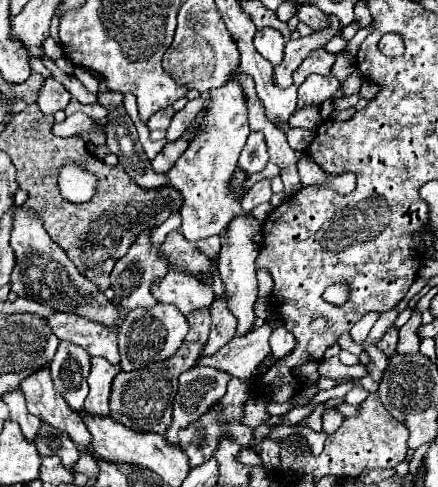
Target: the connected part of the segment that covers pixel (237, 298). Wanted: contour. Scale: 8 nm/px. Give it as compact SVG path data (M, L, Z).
M238 215L238 217L234 217L234 221L228 223L228 231L224 231L220 235L222 251L220 251L220 257L218 257L218 269L220 269L220 277L226 285L228 307L234 313L234 317L238 319L236 335L248 333L252 329L252 323L254 323L254 301L256 301L256 295L258 295L254 261L258 257L258 245L252 243L252 235L260 233L260 227L262 227L260 221L246 219L246 217Z

